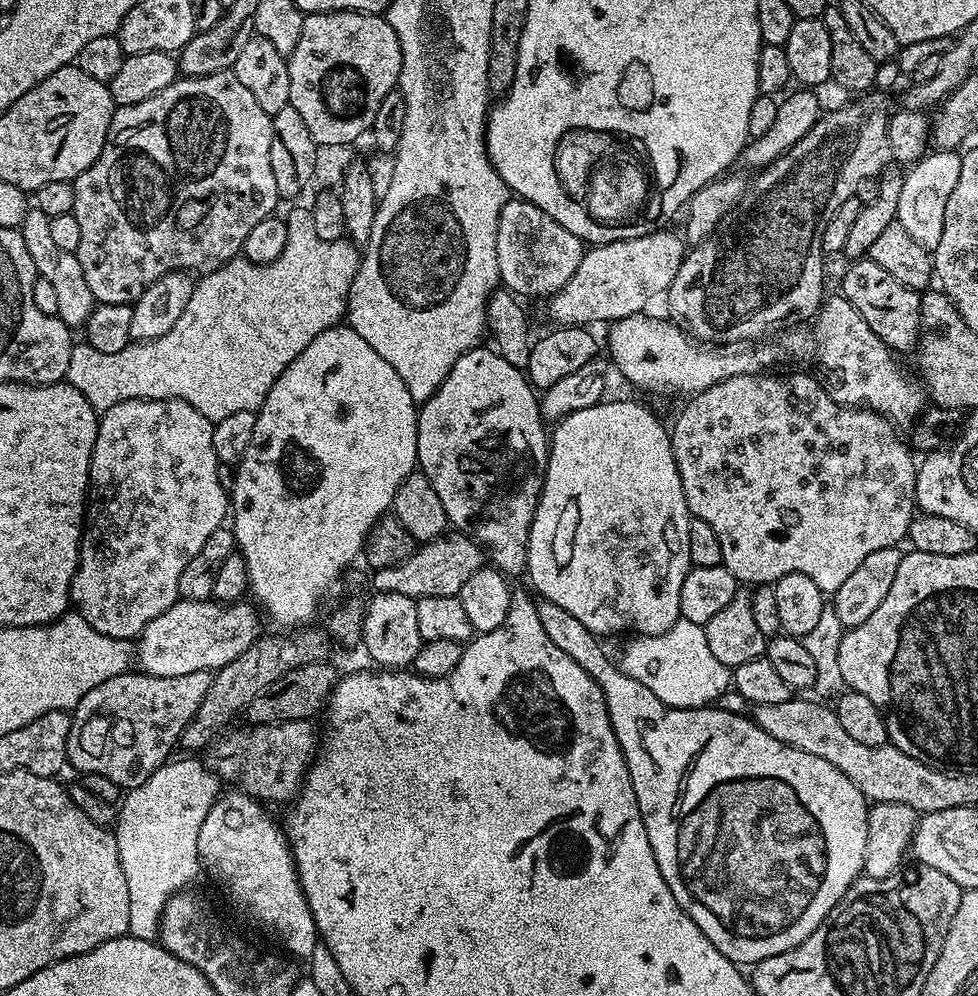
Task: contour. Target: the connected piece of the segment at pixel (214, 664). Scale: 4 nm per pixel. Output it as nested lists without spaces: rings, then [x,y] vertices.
[[[177,600],[170,610],[158,614],[158,618],[140,631],[134,644],[134,660],[139,671],[158,678],[178,678],[178,674],[194,674],[194,670],[212,672],[234,662],[238,654],[245,652],[262,635],[261,613],[251,603],[244,603]]]

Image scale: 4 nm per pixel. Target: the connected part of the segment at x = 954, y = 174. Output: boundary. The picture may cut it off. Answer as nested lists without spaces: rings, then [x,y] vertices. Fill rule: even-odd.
[[[932,150],[911,165],[905,171],[908,173],[903,173],[896,203],[896,223],[905,227],[910,238],[918,242],[918,246],[933,250],[942,240],[946,202],[949,201],[962,171],[960,157],[961,153],[956,150]]]

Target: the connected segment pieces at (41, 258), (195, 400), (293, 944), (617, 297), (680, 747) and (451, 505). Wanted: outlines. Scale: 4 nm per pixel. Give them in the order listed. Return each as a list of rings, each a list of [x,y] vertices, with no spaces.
[[[35,206],[29,207],[24,221],[19,226],[22,242],[26,242],[26,250],[30,250],[30,258],[36,267],[36,275],[46,278],[50,287],[55,290],[58,310],[56,315],[66,326],[73,330],[83,329],[87,325],[94,307],[94,301],[90,294],[90,286],[82,274],[82,262],[78,262],[75,252],[63,252],[58,250],[54,238],[50,235],[50,222],[52,217],[42,214]]]
[[[307,207],[296,208],[289,216],[286,216],[284,229],[286,230],[284,249],[282,254],[278,254],[278,258],[274,258],[274,262],[255,264],[249,260],[237,258],[227,260],[221,268],[216,268],[212,272],[203,273],[195,281],[190,294],[190,302],[186,302],[186,310],[182,310],[182,318],[178,318],[178,322],[174,322],[174,326],[166,334],[162,334],[162,338],[130,342],[122,350],[118,350],[118,354],[102,354],[86,342],[73,343],[70,354],[70,370],[66,377],[67,383],[73,384],[83,394],[86,402],[90,402],[90,406],[97,414],[102,414],[106,410],[110,410],[110,406],[118,406],[118,402],[126,402],[127,400],[181,400],[182,402],[190,402],[190,406],[194,406],[194,410],[198,410],[198,414],[202,414],[207,420],[213,422],[226,418],[230,414],[239,414],[242,410],[259,412],[262,402],[266,402],[266,394],[270,394],[270,386],[274,386],[274,382],[278,382],[282,370],[286,370],[286,366],[290,366],[290,362],[294,362],[294,358],[298,358],[298,354],[302,354],[302,350],[306,350],[306,346],[310,346],[310,342],[314,342],[314,338],[318,338],[318,334],[322,334],[322,330],[337,327],[345,319],[348,311],[350,286],[354,282],[354,274],[358,270],[361,258],[357,245],[347,238],[338,240],[318,238],[318,230],[314,230],[312,213]]]
[[[243,790],[235,791],[225,791],[216,797],[214,806],[210,806],[210,814],[206,814],[206,822],[202,822],[202,830],[198,830],[198,854],[203,875],[208,875],[214,883],[220,884],[221,890],[228,892],[229,898],[254,923],[261,924],[266,931],[276,936],[285,936],[284,944],[293,957],[306,958],[317,946],[318,933],[308,899],[300,885],[288,838],[284,835],[283,827],[277,821],[276,824],[272,821],[271,814],[264,809],[267,807],[261,801]]]
[[[672,230],[589,247],[574,276],[551,297],[555,323],[560,326],[592,326],[595,320],[621,320],[636,312],[644,312],[655,296],[663,297],[686,255],[685,237],[668,231]]]
[[[541,599],[537,603],[538,622],[542,622],[542,630],[550,637],[550,642],[558,646],[578,666],[582,666],[590,678],[594,678],[600,686],[606,710],[610,714],[610,722],[614,726],[614,734],[618,738],[618,746],[624,755],[626,766],[630,770],[630,782],[634,786],[634,794],[638,798],[638,810],[642,814],[642,822],[646,826],[646,838],[650,838],[650,850],[654,850],[654,858],[658,862],[658,870],[662,878],[666,878],[666,886],[670,886],[670,894],[690,914],[690,918],[722,950],[726,958],[730,958],[737,966],[755,966],[760,960],[770,958],[774,954],[782,954],[794,946],[798,946],[812,931],[834,910],[834,906],[846,894],[846,890],[854,881],[861,879],[866,858],[866,834],[868,833],[868,809],[869,801],[864,799],[862,790],[838,770],[838,766],[830,766],[826,758],[818,758],[815,754],[806,754],[806,750],[798,750],[794,746],[786,746],[778,742],[778,738],[772,738],[756,725],[755,720],[747,715],[739,716],[719,706],[707,708],[670,708],[658,699],[654,694],[638,682],[638,678],[630,678],[630,674],[620,671],[620,665],[615,659],[611,660],[600,649],[601,641],[596,633],[586,630],[574,614],[562,610],[562,606],[556,606],[554,602]]]
[[[477,346],[462,354],[450,366],[450,374],[436,387],[436,393],[419,405],[416,413],[418,426],[418,450],[416,462],[419,471],[434,486],[434,491],[442,501],[442,510],[446,510],[449,525],[455,529],[476,508],[480,500],[488,496],[488,488],[504,476],[504,468],[512,464],[516,448],[524,448],[524,424],[546,424],[540,415],[540,402],[537,389],[533,388],[527,375],[521,369],[510,366],[491,347]]]

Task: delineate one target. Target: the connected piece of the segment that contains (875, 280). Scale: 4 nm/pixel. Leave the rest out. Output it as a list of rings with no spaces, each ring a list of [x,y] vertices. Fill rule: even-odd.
[[[856,258],[844,272],[840,280],[839,291],[866,318],[866,326],[886,342],[886,346],[893,353],[911,353],[915,349],[916,341],[920,339],[920,298],[919,291],[907,288],[898,278],[886,274],[878,262],[867,258]]]

